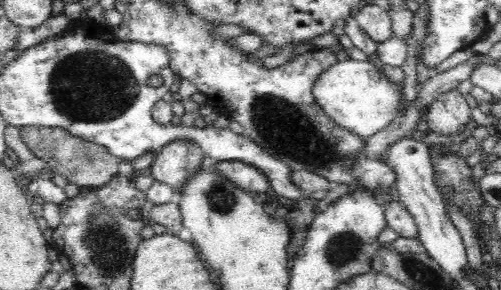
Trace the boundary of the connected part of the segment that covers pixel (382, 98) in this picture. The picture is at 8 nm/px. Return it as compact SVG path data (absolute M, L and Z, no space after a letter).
M354 59L335 62L323 70L313 84L312 94L335 124L365 140L384 130L396 118L396 109L404 98L399 85L391 83L375 63Z

